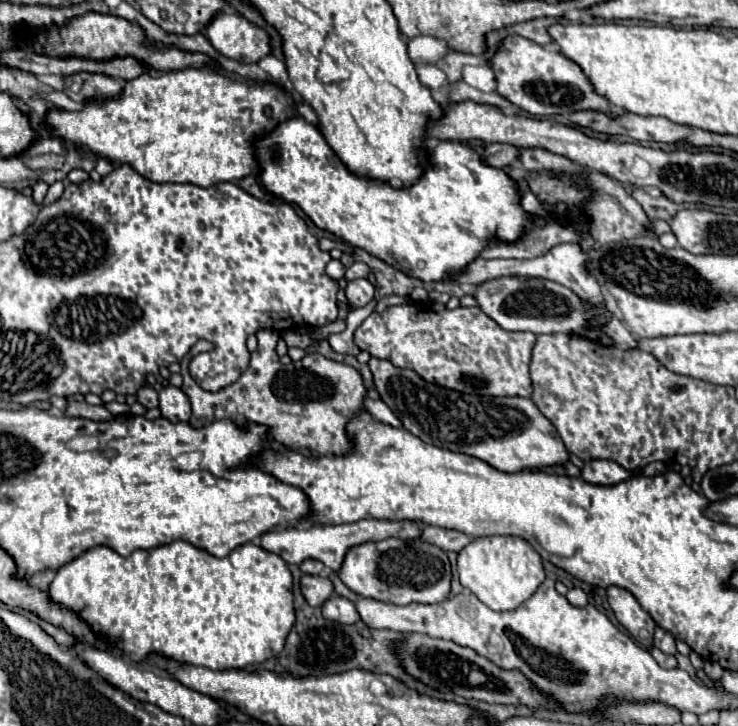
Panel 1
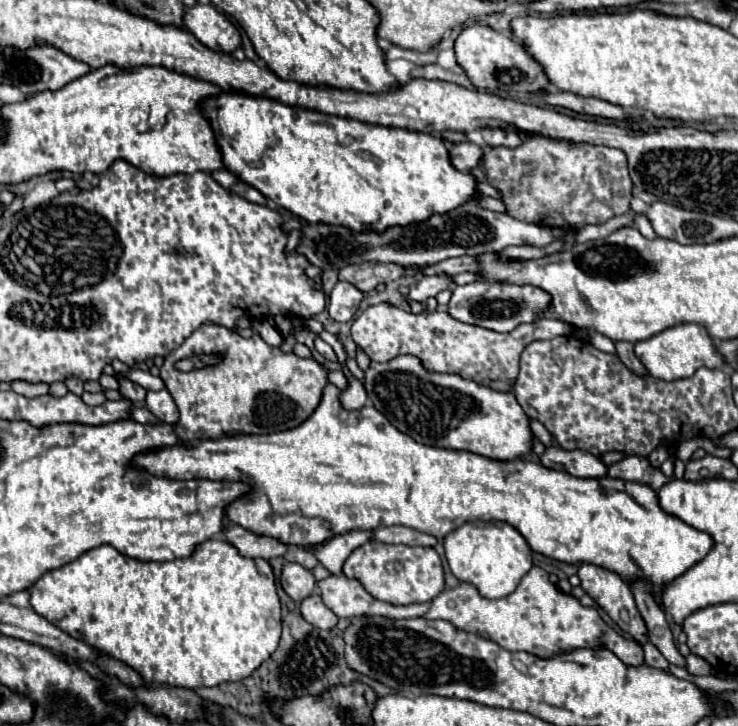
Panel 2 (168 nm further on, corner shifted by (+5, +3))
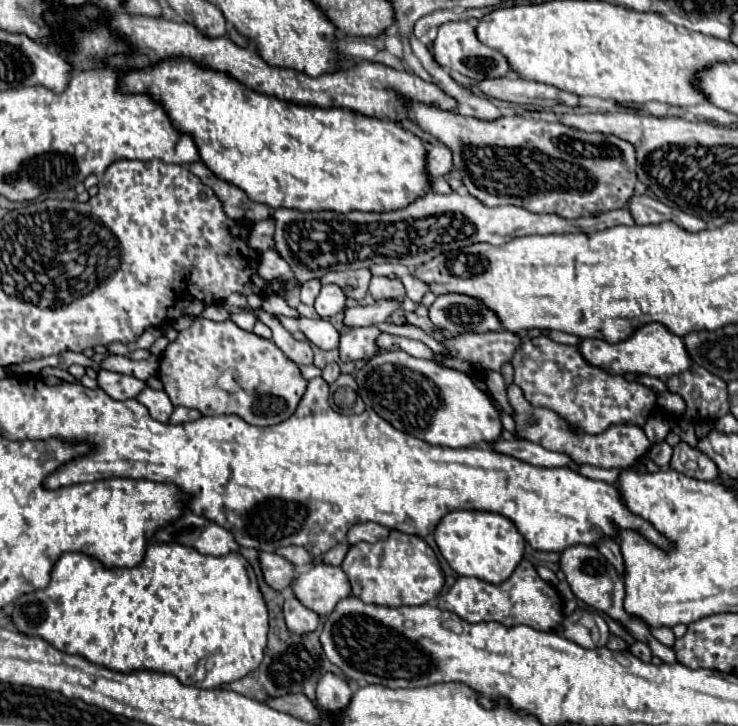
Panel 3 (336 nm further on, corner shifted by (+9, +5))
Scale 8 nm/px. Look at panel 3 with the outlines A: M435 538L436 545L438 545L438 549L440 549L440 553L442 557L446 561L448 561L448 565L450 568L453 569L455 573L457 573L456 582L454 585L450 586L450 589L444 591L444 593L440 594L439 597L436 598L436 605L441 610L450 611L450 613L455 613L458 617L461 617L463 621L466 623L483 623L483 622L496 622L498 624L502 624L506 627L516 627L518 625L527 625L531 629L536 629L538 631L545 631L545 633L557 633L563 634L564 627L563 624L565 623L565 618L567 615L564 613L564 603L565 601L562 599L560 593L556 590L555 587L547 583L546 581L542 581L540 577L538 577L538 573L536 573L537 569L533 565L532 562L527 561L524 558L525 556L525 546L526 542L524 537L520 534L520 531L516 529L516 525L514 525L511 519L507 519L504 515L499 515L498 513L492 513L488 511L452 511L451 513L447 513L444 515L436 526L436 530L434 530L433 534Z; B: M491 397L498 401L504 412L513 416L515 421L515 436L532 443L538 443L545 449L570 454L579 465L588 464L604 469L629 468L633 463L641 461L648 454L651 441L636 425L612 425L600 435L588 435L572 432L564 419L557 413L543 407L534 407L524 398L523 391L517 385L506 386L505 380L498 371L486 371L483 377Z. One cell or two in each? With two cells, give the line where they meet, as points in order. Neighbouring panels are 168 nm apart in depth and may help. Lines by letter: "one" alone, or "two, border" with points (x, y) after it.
A: two, border (523, 557), (511, 574), (499, 584), (492, 584), (476, 576), (457, 576)
B: two, border (507, 386), (506, 395), (514, 410), (513, 416)

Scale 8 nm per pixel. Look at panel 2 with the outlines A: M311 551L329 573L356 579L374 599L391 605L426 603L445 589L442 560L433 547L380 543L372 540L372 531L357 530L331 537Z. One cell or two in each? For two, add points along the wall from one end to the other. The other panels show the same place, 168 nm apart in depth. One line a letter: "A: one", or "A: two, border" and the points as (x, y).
A: two, border (371, 540), (358, 546), (345, 559), (342, 565), (343, 573)

